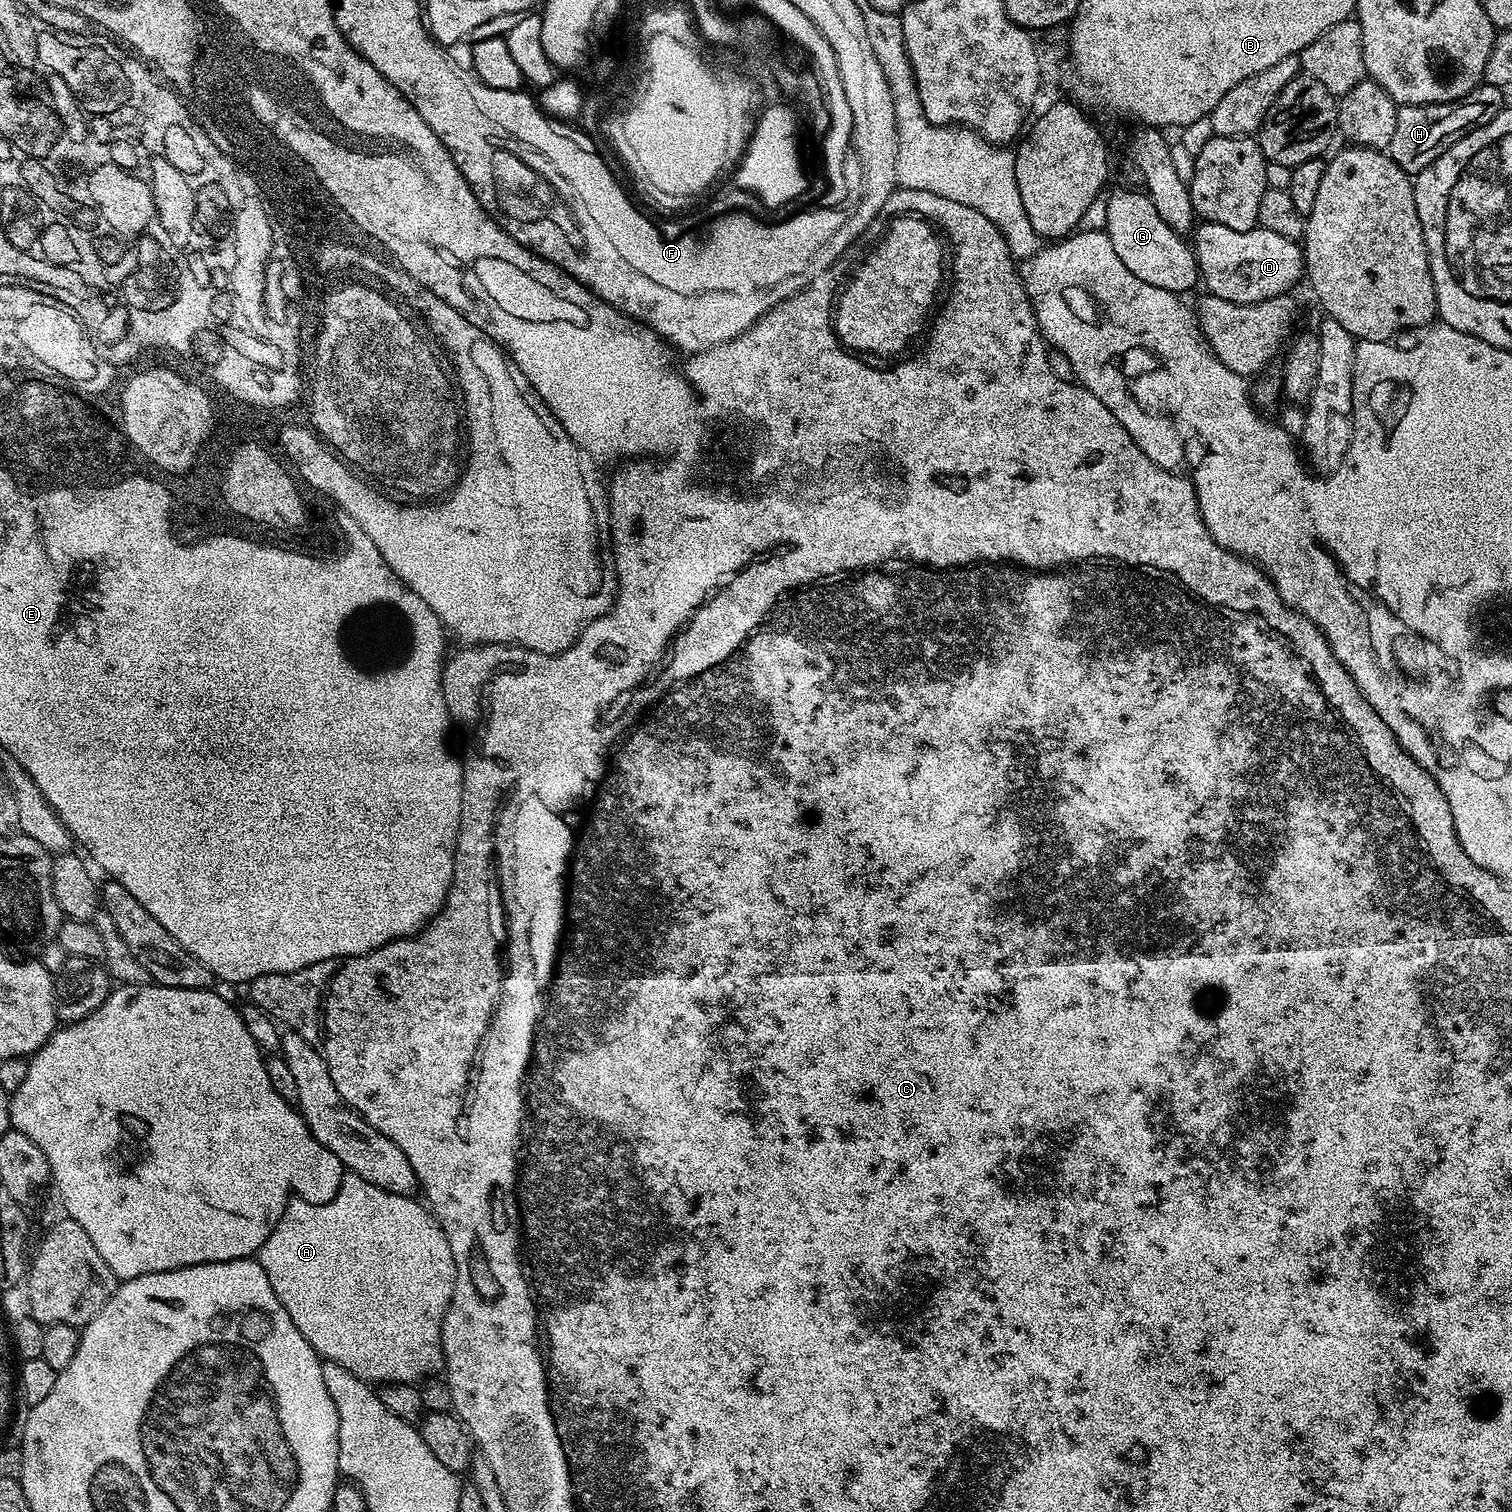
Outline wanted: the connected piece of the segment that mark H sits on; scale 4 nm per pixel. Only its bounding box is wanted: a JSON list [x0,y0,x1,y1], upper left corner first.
[1387,83,1506,174]

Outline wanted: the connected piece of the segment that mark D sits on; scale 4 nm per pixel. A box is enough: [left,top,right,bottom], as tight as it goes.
[1195,222,1305,304]

